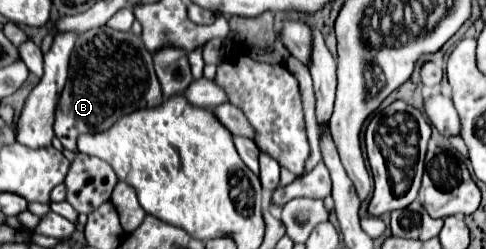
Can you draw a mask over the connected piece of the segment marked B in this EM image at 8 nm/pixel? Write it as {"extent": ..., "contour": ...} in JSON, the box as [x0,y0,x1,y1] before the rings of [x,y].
{"extent":[55,28,163,152],"contour":[[[93,28],[79,34],[75,50],[71,54],[69,78],[59,106],[55,108],[55,136],[63,148],[77,152],[77,138],[87,132],[109,130],[119,118],[163,104],[161,86],[153,70],[153,58],[145,50],[139,36],[133,32],[119,32],[111,28]]]}

